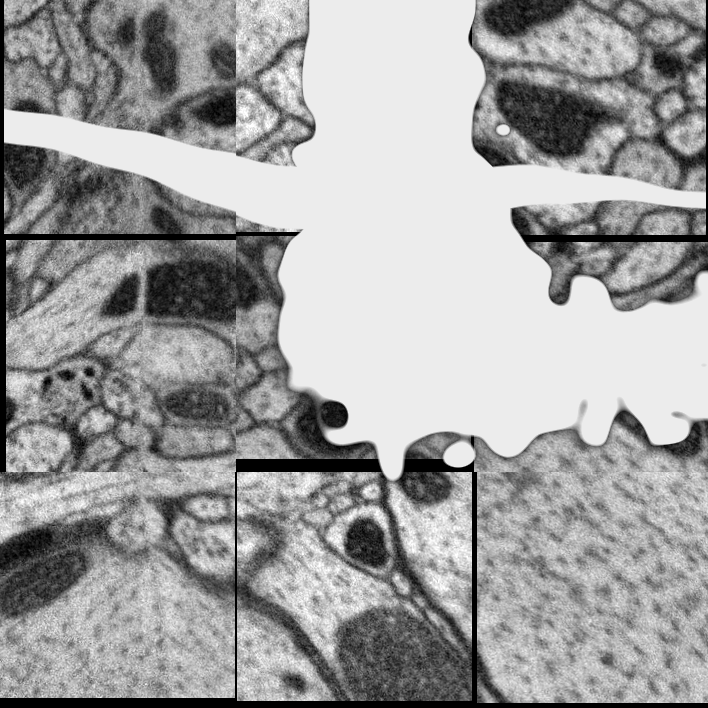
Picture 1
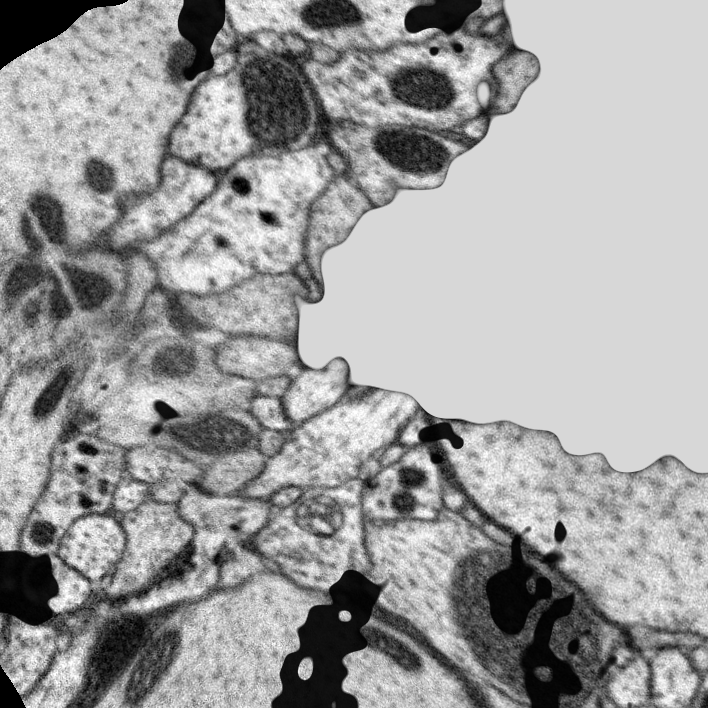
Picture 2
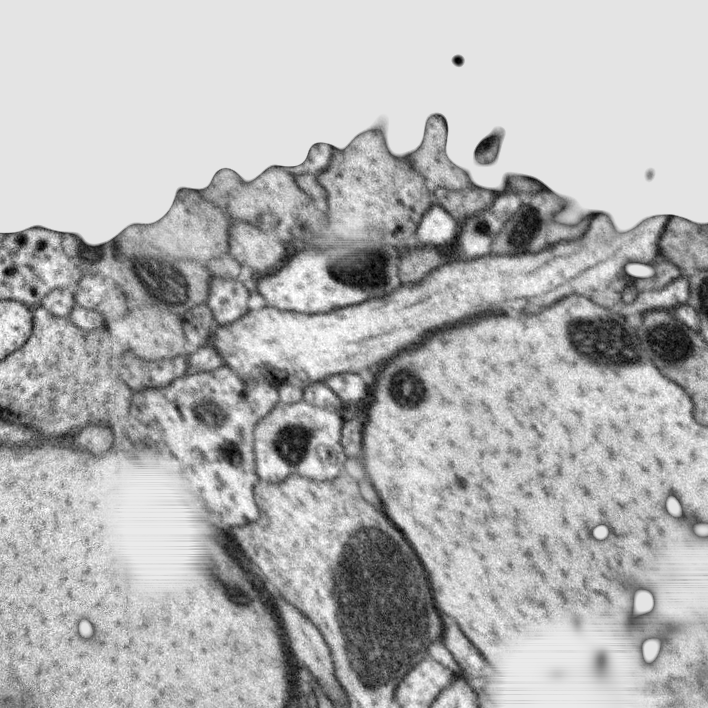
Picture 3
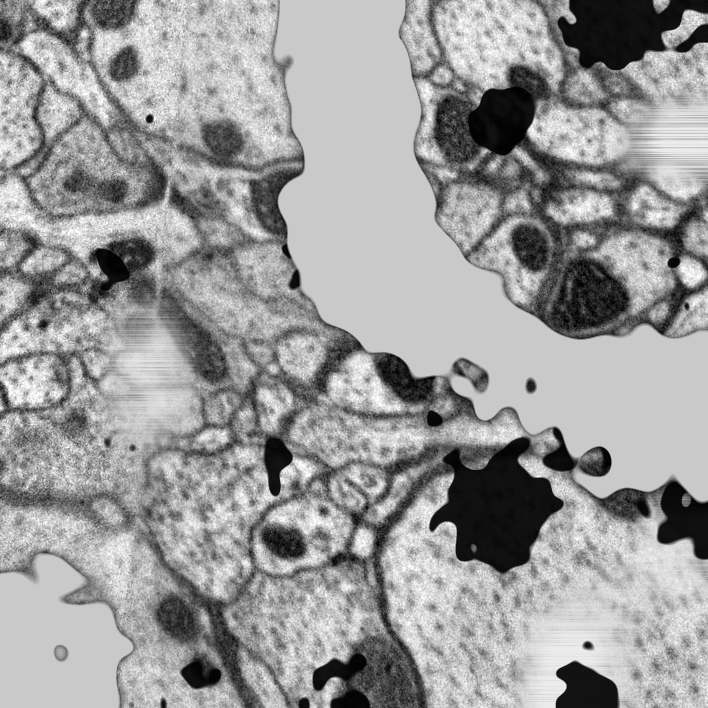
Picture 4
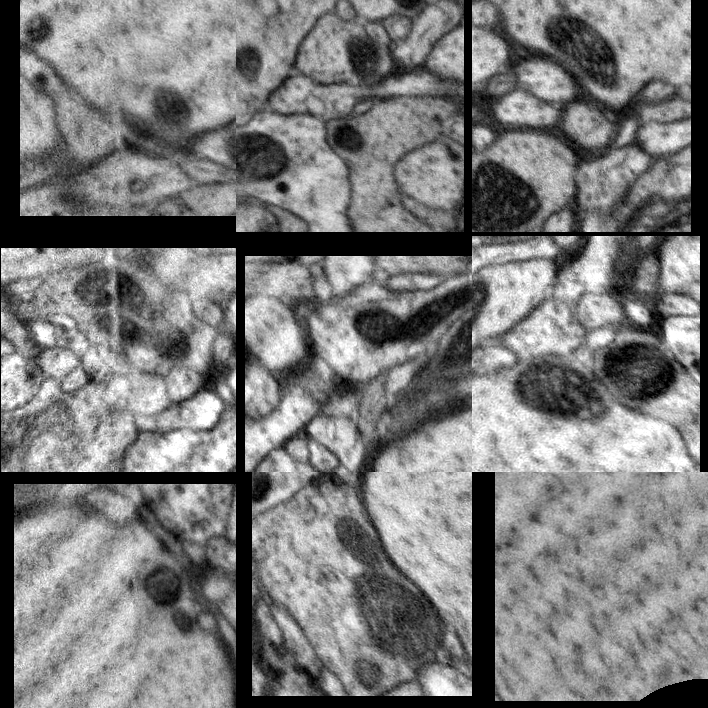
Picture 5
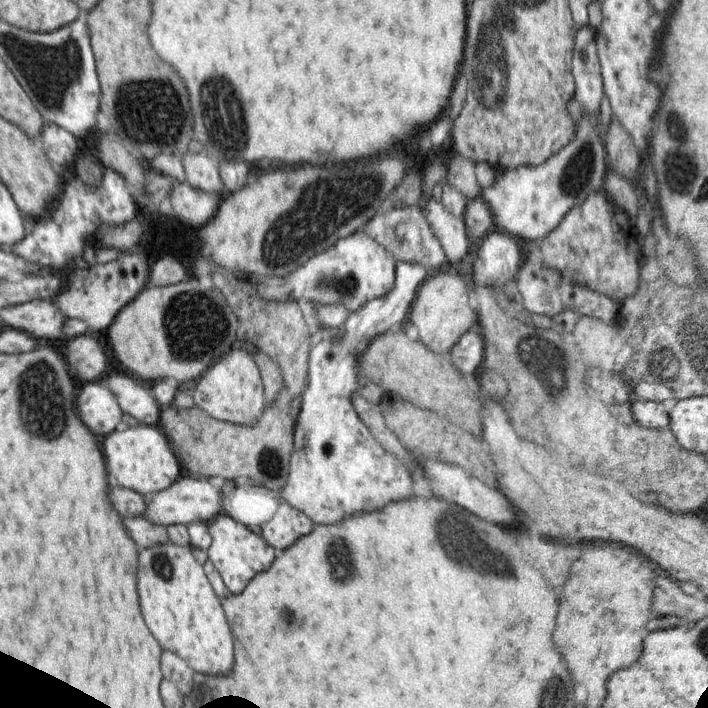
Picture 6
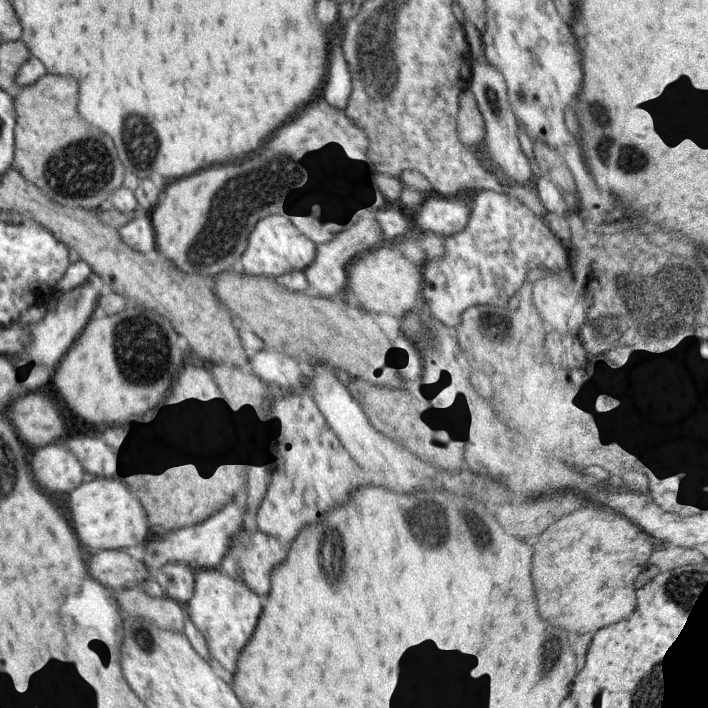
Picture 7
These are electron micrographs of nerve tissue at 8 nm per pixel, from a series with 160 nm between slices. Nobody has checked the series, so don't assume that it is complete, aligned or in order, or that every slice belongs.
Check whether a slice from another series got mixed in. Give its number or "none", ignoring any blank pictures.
none

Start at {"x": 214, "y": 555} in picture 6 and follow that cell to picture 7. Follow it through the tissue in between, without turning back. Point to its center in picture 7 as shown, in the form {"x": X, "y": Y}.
{"x": 221, "y": 611}

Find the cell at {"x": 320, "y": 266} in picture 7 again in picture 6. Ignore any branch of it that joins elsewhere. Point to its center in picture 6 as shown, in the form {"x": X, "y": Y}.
{"x": 333, "y": 468}

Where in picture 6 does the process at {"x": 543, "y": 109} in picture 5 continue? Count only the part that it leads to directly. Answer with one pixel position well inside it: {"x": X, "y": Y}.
{"x": 133, "y": 399}

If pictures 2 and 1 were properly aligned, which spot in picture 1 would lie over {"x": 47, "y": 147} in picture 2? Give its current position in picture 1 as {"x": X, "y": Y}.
{"x": 184, "y": 40}

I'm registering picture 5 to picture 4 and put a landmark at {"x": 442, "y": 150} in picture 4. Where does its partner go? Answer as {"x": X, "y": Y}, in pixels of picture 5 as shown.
{"x": 354, "y": 86}

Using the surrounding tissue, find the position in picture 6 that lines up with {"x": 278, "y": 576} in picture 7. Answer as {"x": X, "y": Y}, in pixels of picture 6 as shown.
{"x": 285, "y": 534}

